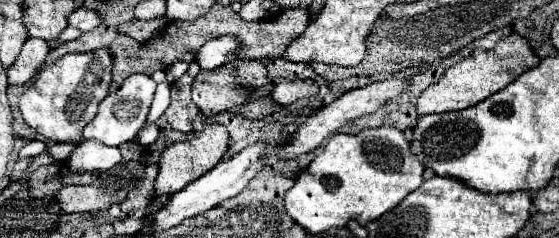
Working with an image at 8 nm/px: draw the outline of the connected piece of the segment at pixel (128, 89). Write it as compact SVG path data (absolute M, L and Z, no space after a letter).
M140 73L130 75L116 93L108 93L108 97L98 105L96 117L82 131L84 139L96 139L104 145L114 145L114 147L134 139L138 129L146 123L154 91L156 91L156 83L154 83L152 77L140 75Z

